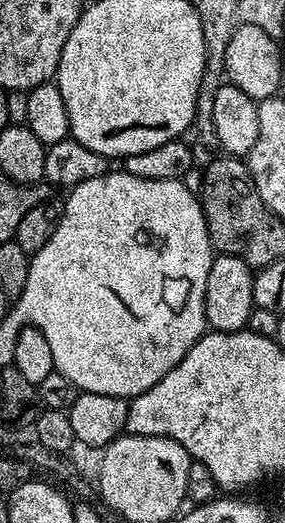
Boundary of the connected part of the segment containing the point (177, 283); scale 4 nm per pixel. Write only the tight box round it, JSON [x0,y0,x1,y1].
[19,173,216,400]

